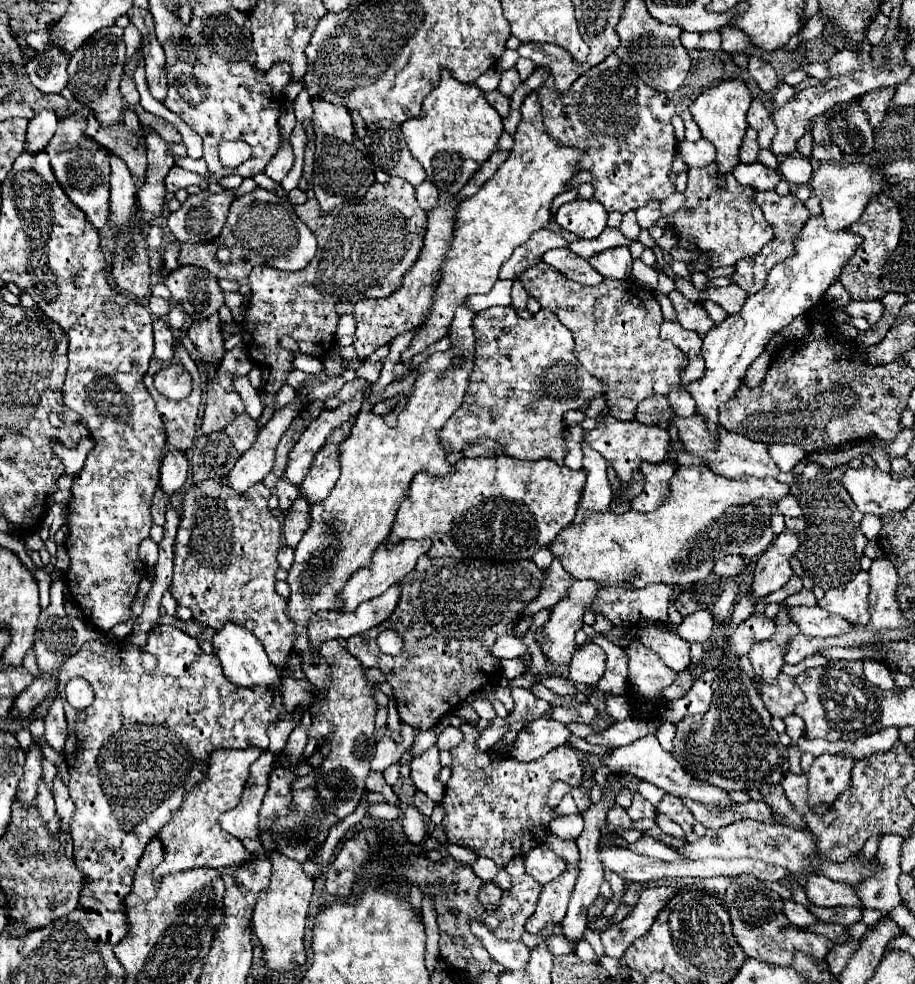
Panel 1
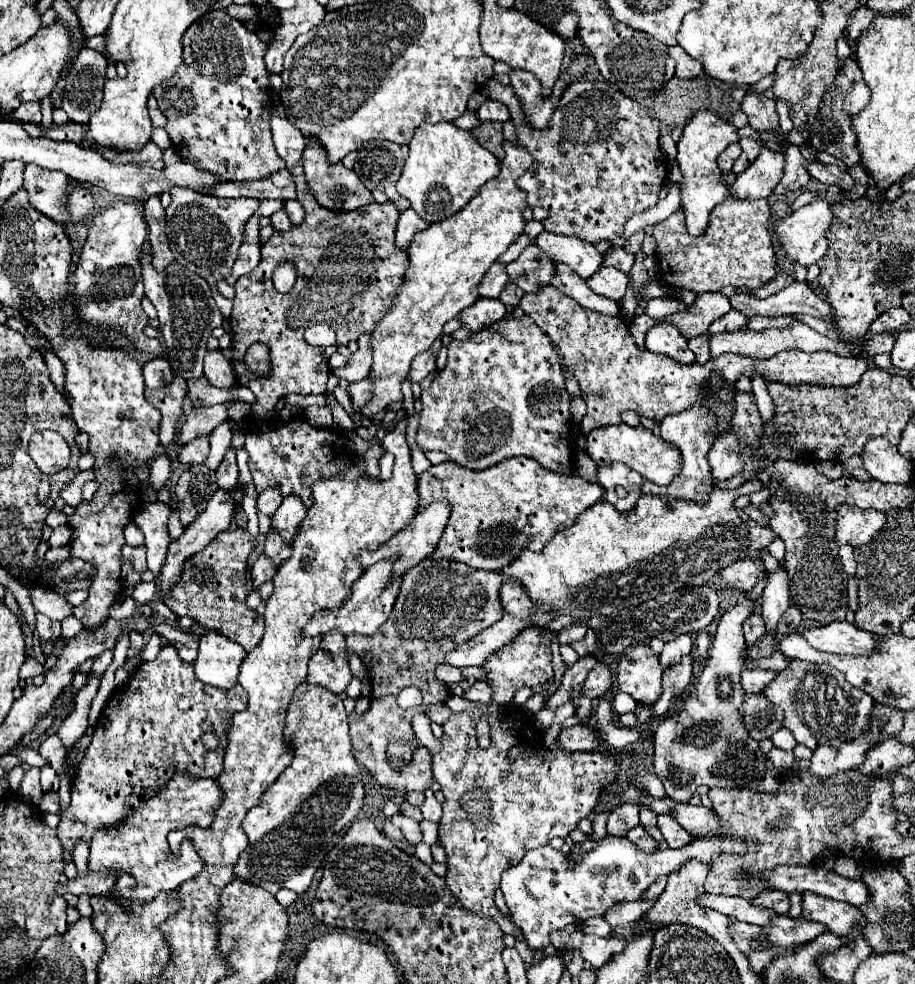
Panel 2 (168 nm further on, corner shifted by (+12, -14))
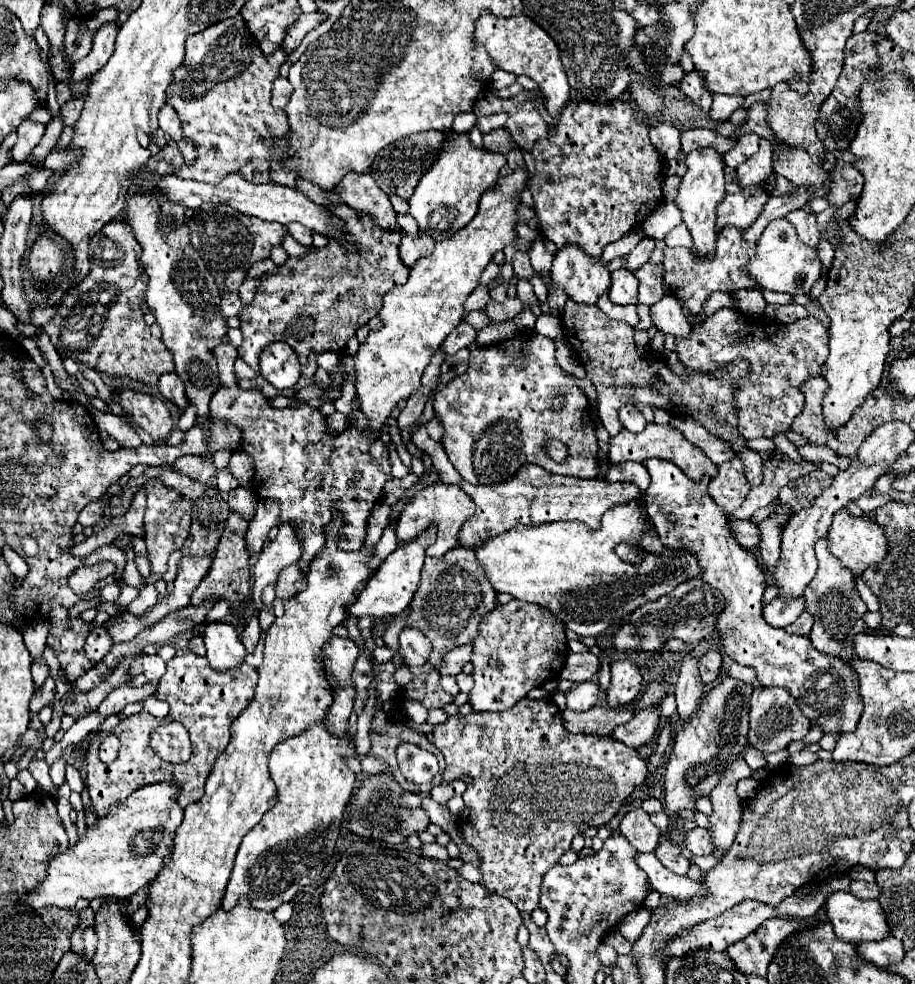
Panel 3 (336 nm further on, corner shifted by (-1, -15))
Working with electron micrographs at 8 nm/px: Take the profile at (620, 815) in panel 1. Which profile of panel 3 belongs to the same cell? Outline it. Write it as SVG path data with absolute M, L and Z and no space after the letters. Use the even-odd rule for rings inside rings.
M635 807L629 813L625 813L619 829L621 835L641 853L651 853L657 847L661 835L641 807Z

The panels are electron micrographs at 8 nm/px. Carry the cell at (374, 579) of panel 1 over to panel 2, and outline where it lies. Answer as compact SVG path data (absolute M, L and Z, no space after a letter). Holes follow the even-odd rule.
M436 500L432 502L428 508L422 508L406 526L402 532L398 532L396 536L392 536L388 542L384 542L382 546L378 546L376 552L362 552L360 554L360 564L364 568L368 568L370 564L378 562L378 560L384 560L384 558L392 558L392 556L398 556L398 560L394 562L394 570L392 570L392 578L398 578L402 576L410 566L416 566L418 562L422 562L426 556L430 556L436 546L438 546L438 540L444 532L444 526L450 518L450 502L446 500Z

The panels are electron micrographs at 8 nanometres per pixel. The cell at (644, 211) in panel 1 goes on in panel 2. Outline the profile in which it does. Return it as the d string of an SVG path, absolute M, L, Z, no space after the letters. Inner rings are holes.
M640 230L640 232L636 232L632 238L628 238L626 242L624 242L624 250L626 252L630 252L630 254L638 254L640 252L640 248L642 248L642 240L644 240L644 232Z

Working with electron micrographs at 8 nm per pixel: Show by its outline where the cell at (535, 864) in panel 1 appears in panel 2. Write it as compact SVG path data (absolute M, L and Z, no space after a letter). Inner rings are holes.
M606 834L604 840L596 844L594 850L582 852L576 864L570 864L570 856L562 850L550 846L534 848L526 858L502 874L502 892L506 904L512 910L512 920L522 928L524 938L532 948L546 948L550 944L550 932L560 930L574 922L584 922L592 916L604 916L608 908L626 900L640 900L642 894L660 878L674 874L686 858L702 858L702 862L712 864L712 860L722 852L744 854L746 844L734 838L704 838L694 840L680 850L662 848L654 854L638 850L628 838L614 838Z

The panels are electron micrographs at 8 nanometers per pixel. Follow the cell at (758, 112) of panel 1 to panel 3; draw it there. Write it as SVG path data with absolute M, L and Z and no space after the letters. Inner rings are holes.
M761 139L759 151L753 157L749 157L743 165L737 167L737 181L741 187L763 183L771 171L773 171L771 145L767 139Z

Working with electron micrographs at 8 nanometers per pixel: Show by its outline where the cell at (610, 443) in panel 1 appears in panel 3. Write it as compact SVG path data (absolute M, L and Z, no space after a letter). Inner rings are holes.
M649 423L641 433L631 433L627 429L621 429L619 435L609 439L609 461L611 463L625 463L625 461L647 461L647 459L665 459L675 463L689 479L699 481L703 475L713 477L717 473L717 465L711 463L711 459L693 443L689 443L677 429L673 429L671 425L657 425L657 423Z

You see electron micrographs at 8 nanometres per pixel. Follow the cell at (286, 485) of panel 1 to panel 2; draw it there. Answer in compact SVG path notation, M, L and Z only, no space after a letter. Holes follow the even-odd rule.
M266 538L264 554L272 560L274 568L280 568L290 558L292 548L290 546L282 546L282 542L278 542L278 538Z

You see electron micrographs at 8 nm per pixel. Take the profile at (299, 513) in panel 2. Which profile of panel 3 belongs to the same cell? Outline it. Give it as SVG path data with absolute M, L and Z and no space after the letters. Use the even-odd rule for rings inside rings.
M283 523L279 527L277 537L271 541L267 549L259 553L257 565L253 569L253 589L251 597L255 601L255 611L261 609L261 593L269 583L275 583L279 577L279 571L291 563L297 563L303 553L301 539L295 539L295 531Z

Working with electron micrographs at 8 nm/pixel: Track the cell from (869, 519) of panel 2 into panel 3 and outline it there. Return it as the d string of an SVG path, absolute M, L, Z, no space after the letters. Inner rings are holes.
M839 509L833 515L833 523L829 527L829 539L831 539L831 553L845 565L849 567L855 575L863 573L867 567L883 561L887 555L887 541L885 541L885 531L883 527L875 521L875 517L857 517L851 515L847 509Z

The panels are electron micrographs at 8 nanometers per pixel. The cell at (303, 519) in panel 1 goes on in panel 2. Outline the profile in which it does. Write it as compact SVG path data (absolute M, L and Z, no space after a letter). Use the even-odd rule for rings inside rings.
M262 554L258 556L258 560L254 562L254 566L250 568L250 580L252 580L252 590L258 590L264 582L272 580L276 574L274 566L270 566L270 560Z

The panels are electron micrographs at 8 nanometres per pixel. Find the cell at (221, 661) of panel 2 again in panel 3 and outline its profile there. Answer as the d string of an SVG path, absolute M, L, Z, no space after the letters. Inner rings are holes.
M211 623L203 633L207 661L215 671L231 671L245 661L245 647L237 631L227 623Z

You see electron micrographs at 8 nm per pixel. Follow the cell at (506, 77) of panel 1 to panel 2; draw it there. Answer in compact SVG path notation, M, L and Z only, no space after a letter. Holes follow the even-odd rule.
M490 98L478 108L476 116L478 116L478 122L480 124L484 124L484 122L506 122L506 120L510 120L508 108L502 102L496 102L496 100L490 100Z

